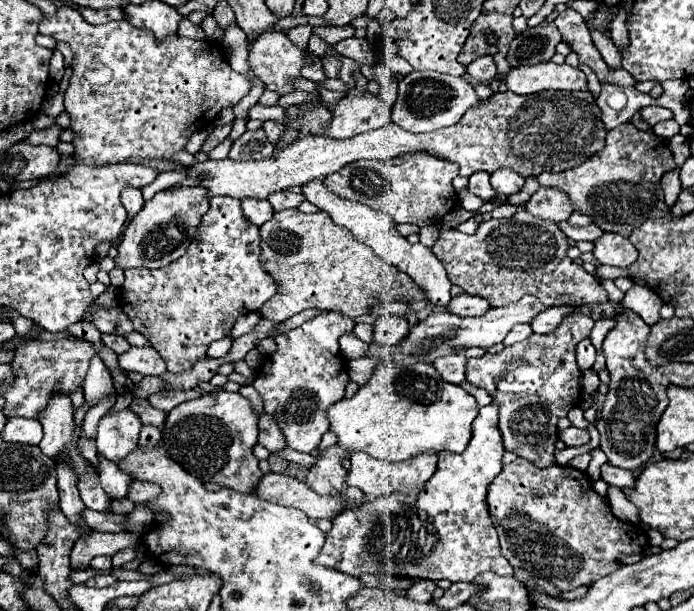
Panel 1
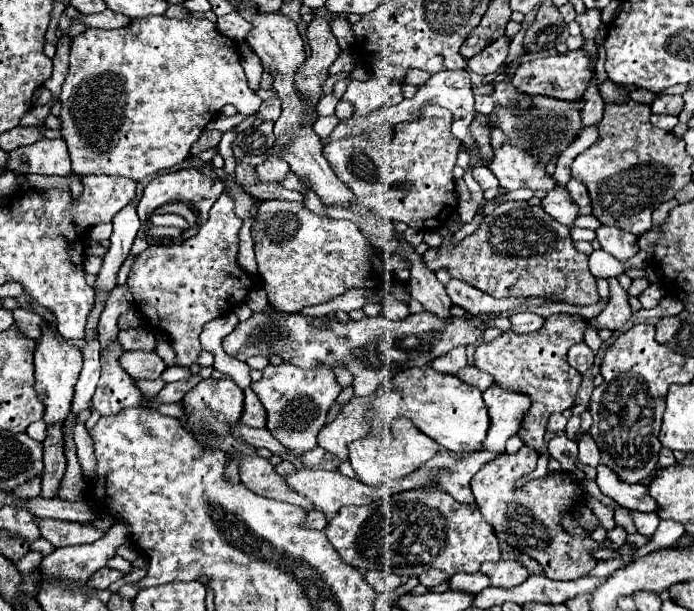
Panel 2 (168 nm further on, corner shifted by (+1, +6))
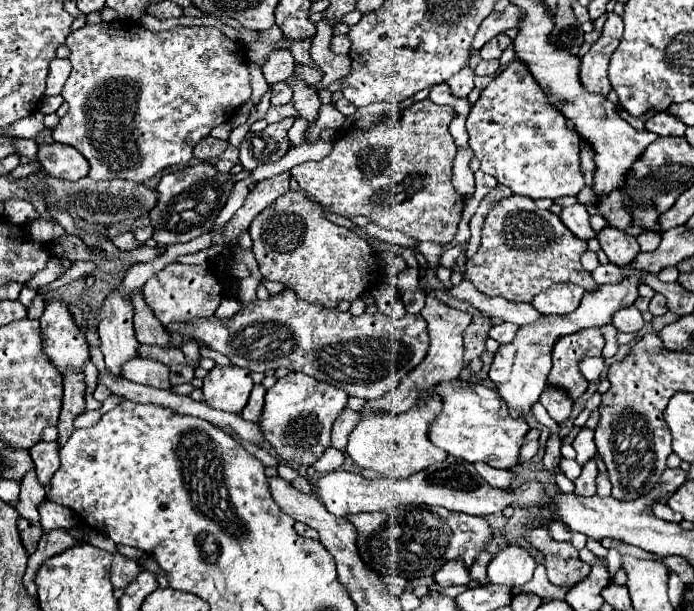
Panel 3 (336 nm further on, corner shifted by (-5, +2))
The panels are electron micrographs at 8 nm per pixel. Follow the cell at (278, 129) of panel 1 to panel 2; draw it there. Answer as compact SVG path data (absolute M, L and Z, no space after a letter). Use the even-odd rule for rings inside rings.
M270 98L270 100L264 100L262 106L260 106L260 118L266 122L266 120L272 120L276 122L280 118L280 98Z

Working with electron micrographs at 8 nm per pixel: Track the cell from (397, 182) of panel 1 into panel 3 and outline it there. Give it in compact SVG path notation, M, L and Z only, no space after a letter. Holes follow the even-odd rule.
M432 100L414 102L404 110L402 118L384 118L372 130L356 130L354 134L342 134L332 152L322 160L308 161L294 166L290 172L306 194L314 197L328 210L336 212L344 218L366 216L378 226L394 228L412 236L416 240L432 240L438 244L448 244L456 236L456 226L462 216L464 198L454 190L452 178L452 162L456 158L456 144L448 132L450 122L454 120L452 106L438 106Z

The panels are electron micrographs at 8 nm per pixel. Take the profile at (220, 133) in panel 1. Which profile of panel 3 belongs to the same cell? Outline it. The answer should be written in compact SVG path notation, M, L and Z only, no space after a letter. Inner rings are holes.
M208 136L208 138L204 138L204 140L196 146L194 158L202 160L202 162L212 162L212 160L216 160L226 148L228 148L228 142Z

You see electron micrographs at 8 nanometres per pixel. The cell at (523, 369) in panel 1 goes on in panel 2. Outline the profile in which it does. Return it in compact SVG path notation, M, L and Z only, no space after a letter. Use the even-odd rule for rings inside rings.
M554 314L546 318L544 326L538 332L514 334L510 330L488 344L482 342L474 352L474 366L492 374L496 384L500 384L504 390L524 392L530 396L532 406L522 422L522 430L518 432L518 436L524 440L526 446L534 450L540 450L544 446L548 416L554 412L564 412L574 404L582 376L568 364L566 352L570 346L584 340L584 330L586 324L580 316Z

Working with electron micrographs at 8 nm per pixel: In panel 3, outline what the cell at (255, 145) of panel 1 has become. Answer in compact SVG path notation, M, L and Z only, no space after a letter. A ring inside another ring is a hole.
M284 118L276 124L268 124L262 132L248 132L240 146L240 164L244 170L280 160L290 148L288 128L292 128L292 124L292 118Z

